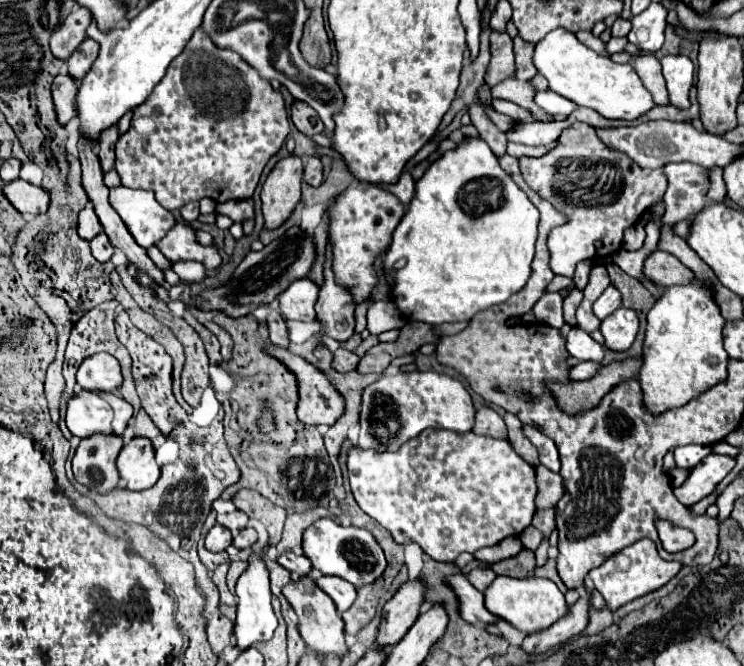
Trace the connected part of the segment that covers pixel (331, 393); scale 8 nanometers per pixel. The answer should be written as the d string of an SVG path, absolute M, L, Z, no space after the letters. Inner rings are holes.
M266 343L264 353L272 355L274 359L280 359L280 363L284 363L284 367L288 367L288 371L292 371L292 375L296 375L296 383L298 383L298 419L302 423L308 423L308 425L334 425L336 419L344 413L344 399L334 389L334 385L328 381L328 377L320 369L316 369L312 363L304 361L302 357L298 357L298 355L290 353L288 349L282 349L274 343Z

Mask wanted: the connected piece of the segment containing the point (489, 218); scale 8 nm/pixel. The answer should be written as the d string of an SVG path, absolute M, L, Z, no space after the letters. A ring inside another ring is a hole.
M466 137L464 143L458 143L456 151L446 151L442 159L434 161L424 177L416 183L416 197L408 205L404 219L392 235L392 245L384 257L386 269L392 271L392 265L398 259L406 259L406 265L394 271L392 301L402 311L406 321L442 325L472 319L476 313L506 301L526 285L534 259L536 229L538 209L530 203L526 193L520 191L510 175L500 169L498 157L480 137ZM474 179L490 179L496 181L498 187L498 203L480 215L466 211L464 197L458 197L466 183Z

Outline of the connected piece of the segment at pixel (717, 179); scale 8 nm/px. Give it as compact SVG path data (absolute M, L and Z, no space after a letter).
M712 169L710 179L712 179L712 183L710 183L710 191L708 191L708 201L724 201L726 199L726 185L722 179L722 171Z

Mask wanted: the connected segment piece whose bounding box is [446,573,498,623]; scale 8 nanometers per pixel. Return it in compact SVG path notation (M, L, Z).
M462 573L448 575L446 585L456 593L458 603L460 603L460 617L464 621L468 621L468 623L474 623L474 621L494 623L494 621L498 621L498 617L490 615L490 611L484 607L482 593L478 589L474 589Z

